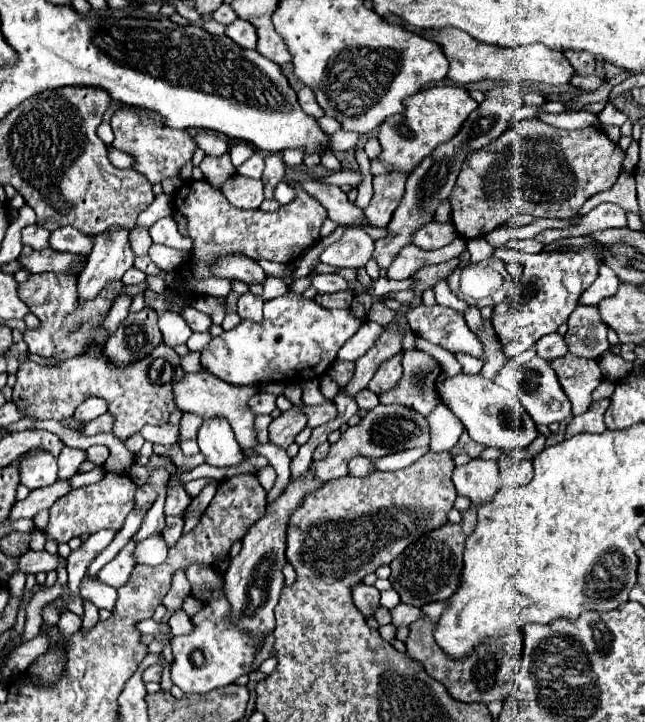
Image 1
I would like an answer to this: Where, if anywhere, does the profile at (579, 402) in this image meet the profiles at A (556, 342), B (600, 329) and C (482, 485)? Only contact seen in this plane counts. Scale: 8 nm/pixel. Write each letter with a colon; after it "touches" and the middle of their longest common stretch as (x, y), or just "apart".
A: touches (558, 356)
B: touches (580, 356)
C: apart

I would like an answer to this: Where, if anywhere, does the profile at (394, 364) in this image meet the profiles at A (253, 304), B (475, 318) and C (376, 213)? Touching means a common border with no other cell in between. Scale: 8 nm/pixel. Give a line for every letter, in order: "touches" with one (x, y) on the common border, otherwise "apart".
A: apart
B: apart
C: apart

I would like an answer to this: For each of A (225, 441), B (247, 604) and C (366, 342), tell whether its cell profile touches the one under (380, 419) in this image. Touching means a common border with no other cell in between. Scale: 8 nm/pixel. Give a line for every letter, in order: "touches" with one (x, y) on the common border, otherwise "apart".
A: apart
B: touches (316, 477)
C: apart

